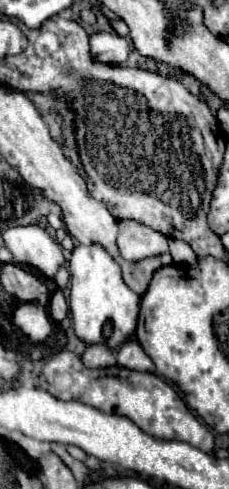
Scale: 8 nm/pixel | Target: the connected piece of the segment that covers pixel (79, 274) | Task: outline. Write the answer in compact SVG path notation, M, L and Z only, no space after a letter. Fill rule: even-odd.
M75 246L69 260L71 272L71 294L69 308L73 328L79 340L85 344L105 344L113 352L117 352L129 336L133 336L137 326L137 310L139 310L139 294L129 290L121 278L119 266L109 258L101 246Z

